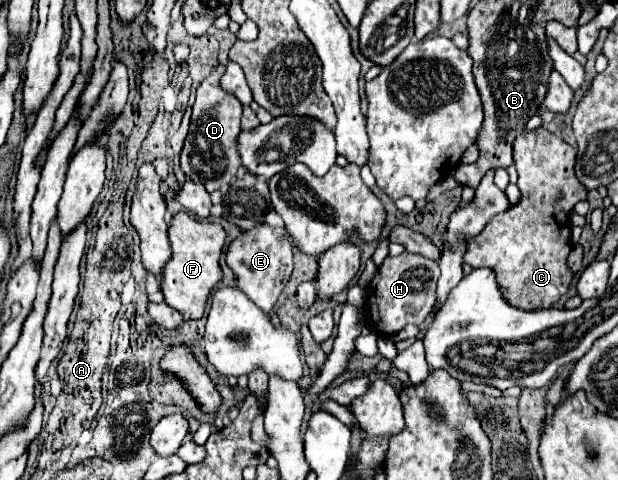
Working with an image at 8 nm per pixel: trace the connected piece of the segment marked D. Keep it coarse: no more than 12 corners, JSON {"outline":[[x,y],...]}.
{"outline":[[218,66],[196,90],[182,170],[208,192],[240,162],[240,100]]}

